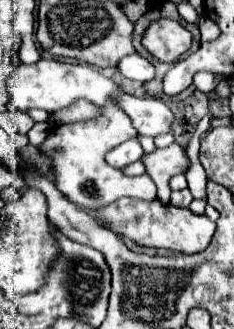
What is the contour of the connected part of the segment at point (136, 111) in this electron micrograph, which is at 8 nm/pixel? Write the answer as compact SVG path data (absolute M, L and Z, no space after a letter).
M123 93L121 97L123 97L121 107L131 117L133 127L137 129L139 135L155 139L159 135L173 131L175 115L165 105L165 101L155 99L155 97L139 99L139 97L133 97L133 95L127 95L127 93Z

